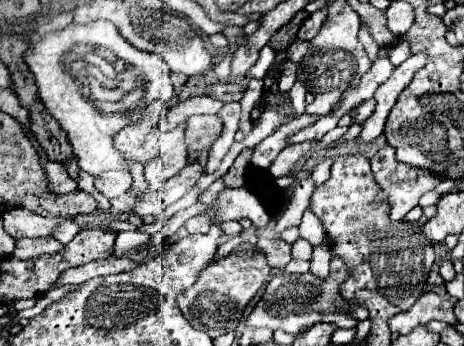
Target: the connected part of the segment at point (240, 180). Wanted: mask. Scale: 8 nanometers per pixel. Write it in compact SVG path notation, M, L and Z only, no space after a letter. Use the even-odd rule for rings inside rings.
M246 148L237 156L233 165L224 175L224 182L227 187L237 188L245 184L245 173L252 152L252 148Z

